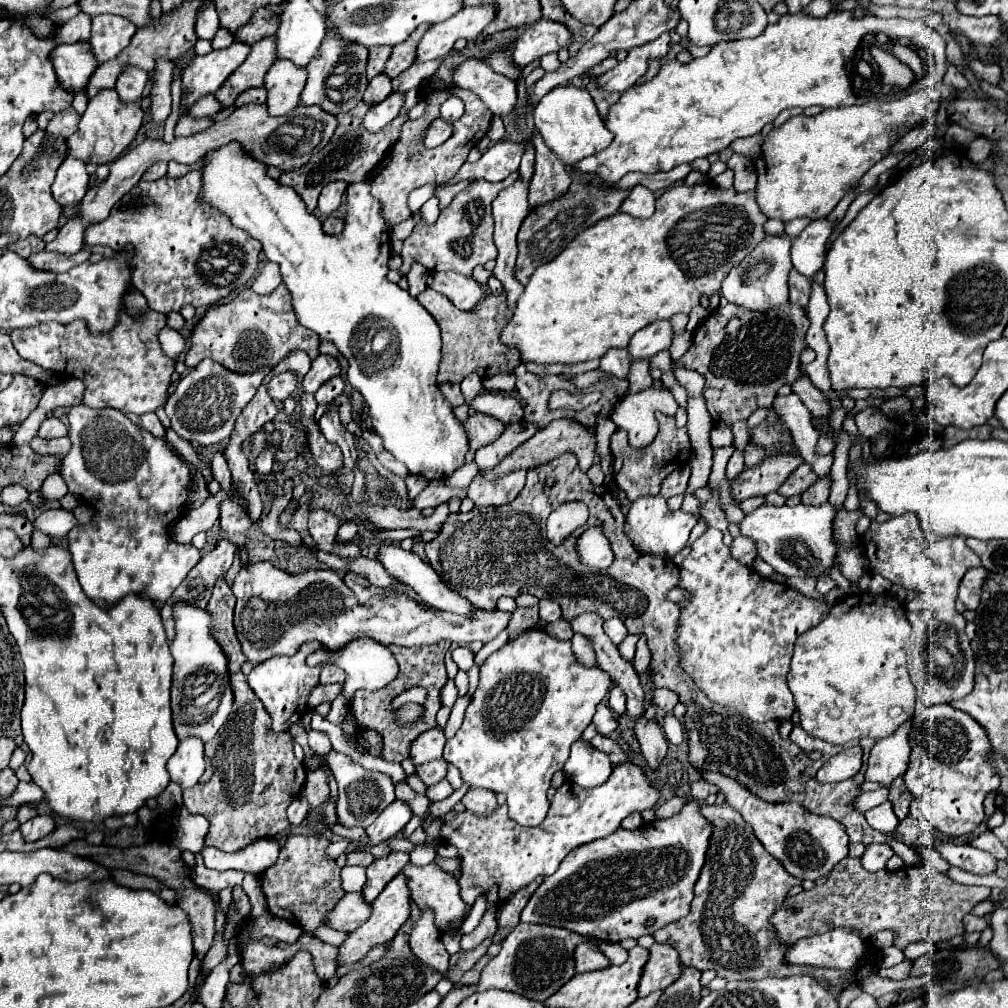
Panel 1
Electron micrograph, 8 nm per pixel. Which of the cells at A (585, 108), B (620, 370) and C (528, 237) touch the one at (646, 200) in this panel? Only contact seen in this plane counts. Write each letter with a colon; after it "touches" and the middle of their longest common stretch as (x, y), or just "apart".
A: apart
B: apart
C: touches (622, 200)

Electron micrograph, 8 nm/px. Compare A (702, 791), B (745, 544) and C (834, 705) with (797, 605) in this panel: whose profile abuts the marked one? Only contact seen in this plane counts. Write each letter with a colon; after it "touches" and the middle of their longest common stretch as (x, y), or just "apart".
A: apart
B: touches (738, 560)
C: touches (793, 653)

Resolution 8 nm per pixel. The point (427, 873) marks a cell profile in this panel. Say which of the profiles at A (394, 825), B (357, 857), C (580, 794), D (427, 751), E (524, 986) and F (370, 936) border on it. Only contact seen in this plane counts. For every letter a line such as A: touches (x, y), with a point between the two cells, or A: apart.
A: apart
B: apart
C: touches (462, 896)
D: apart
E: apart
F: touches (408, 885)

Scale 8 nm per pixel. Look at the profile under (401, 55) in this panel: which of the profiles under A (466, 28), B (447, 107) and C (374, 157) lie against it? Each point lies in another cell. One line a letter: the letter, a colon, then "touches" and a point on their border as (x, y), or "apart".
A: touches (419, 43)
B: apart
C: apart

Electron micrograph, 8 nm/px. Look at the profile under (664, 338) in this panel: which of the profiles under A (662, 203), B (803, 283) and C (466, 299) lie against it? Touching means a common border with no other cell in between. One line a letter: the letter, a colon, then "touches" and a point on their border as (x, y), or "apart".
A: touches (643, 327)
B: apart
C: apart

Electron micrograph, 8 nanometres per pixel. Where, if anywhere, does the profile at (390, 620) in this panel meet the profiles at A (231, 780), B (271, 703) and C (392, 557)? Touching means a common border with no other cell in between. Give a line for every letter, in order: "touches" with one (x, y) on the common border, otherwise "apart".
A: touches (234, 626)
B: touches (295, 653)
C: touches (448, 610)

